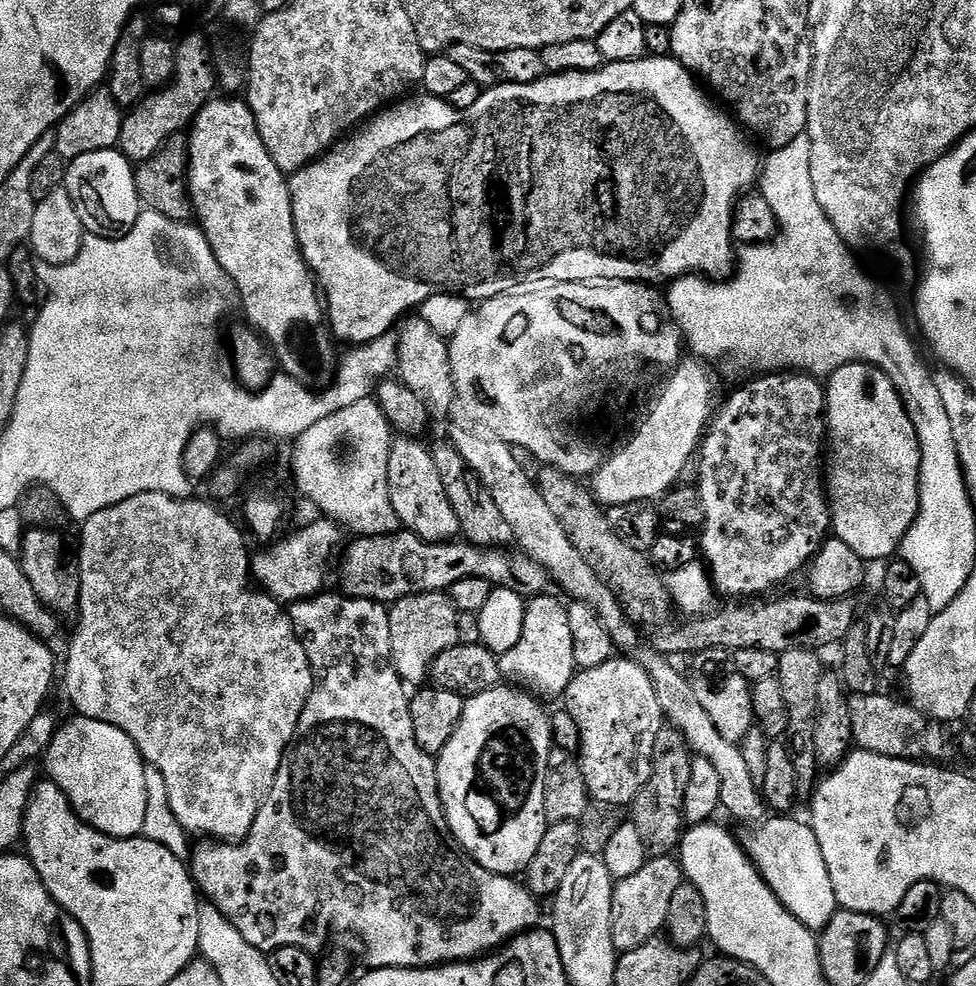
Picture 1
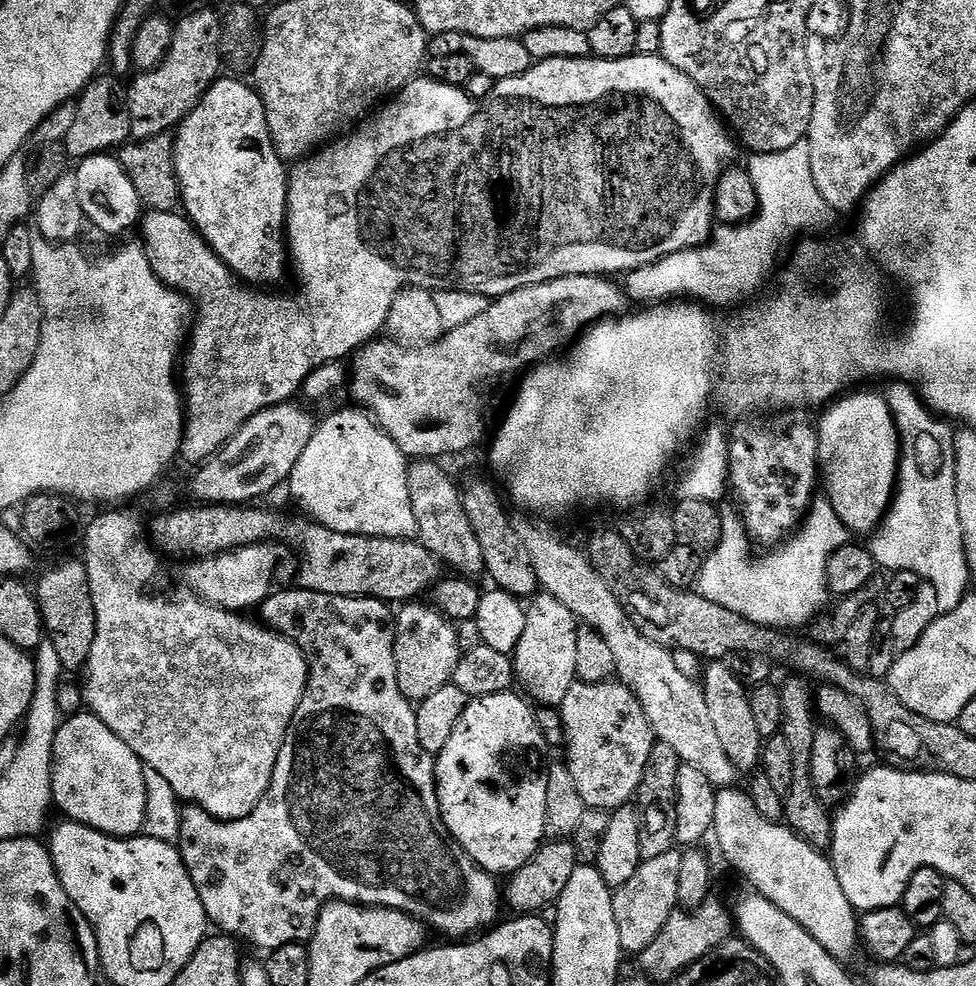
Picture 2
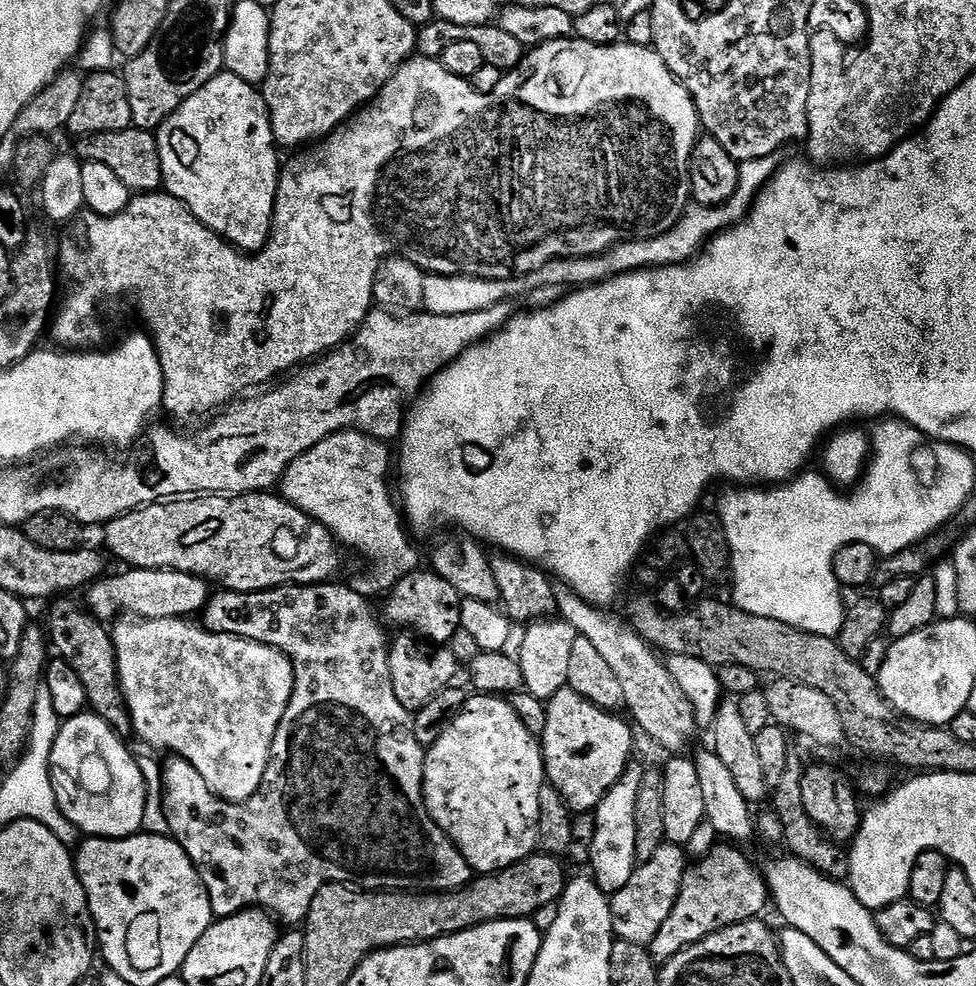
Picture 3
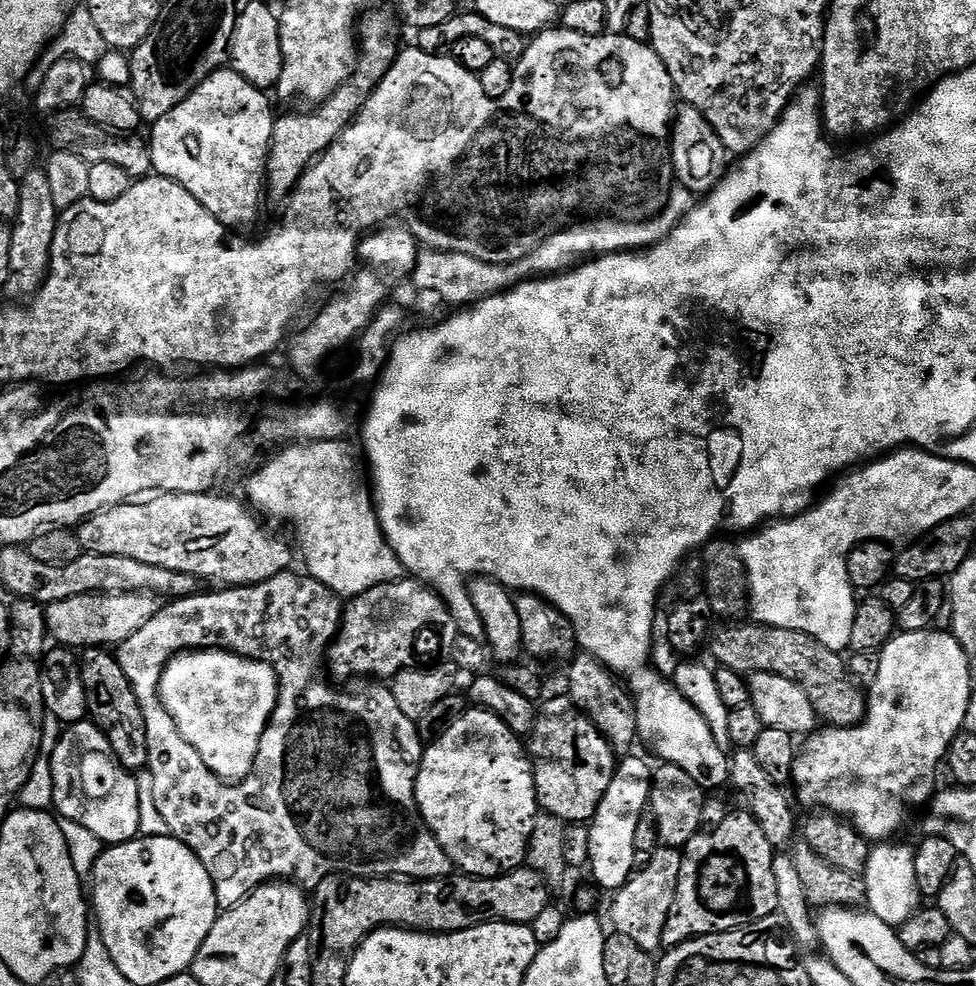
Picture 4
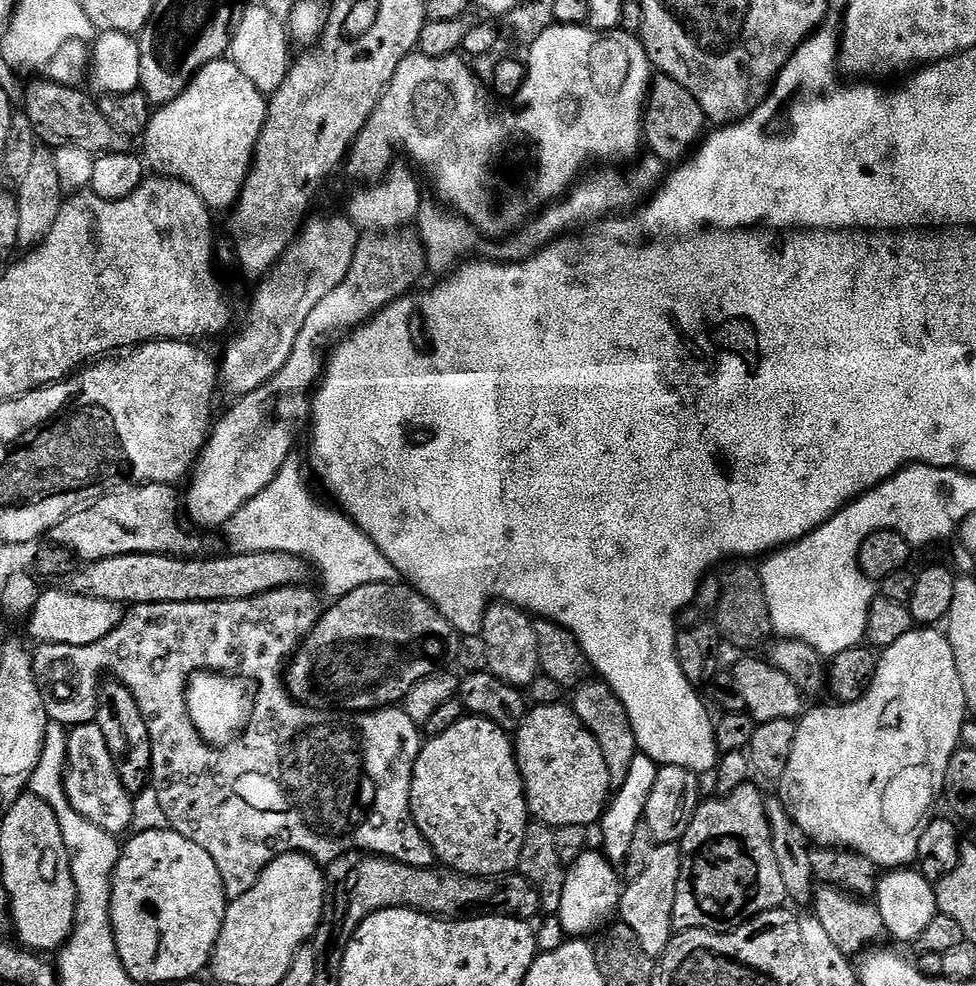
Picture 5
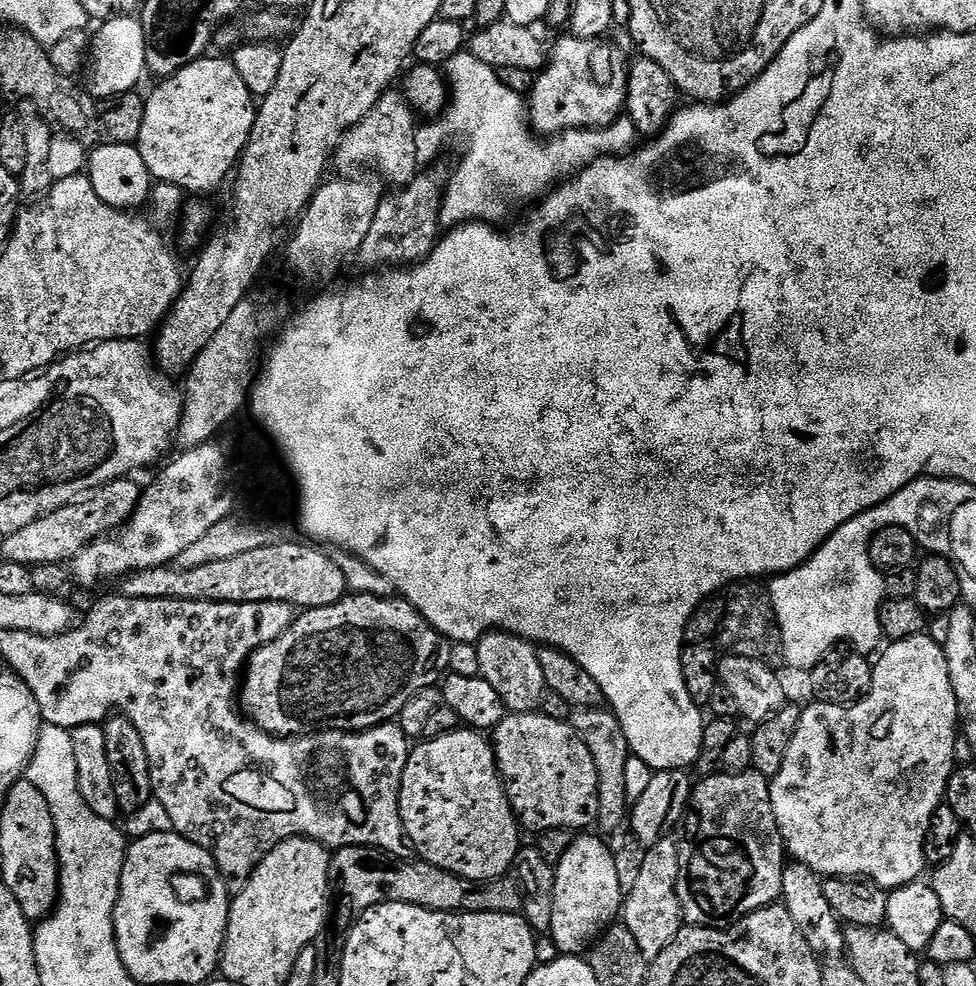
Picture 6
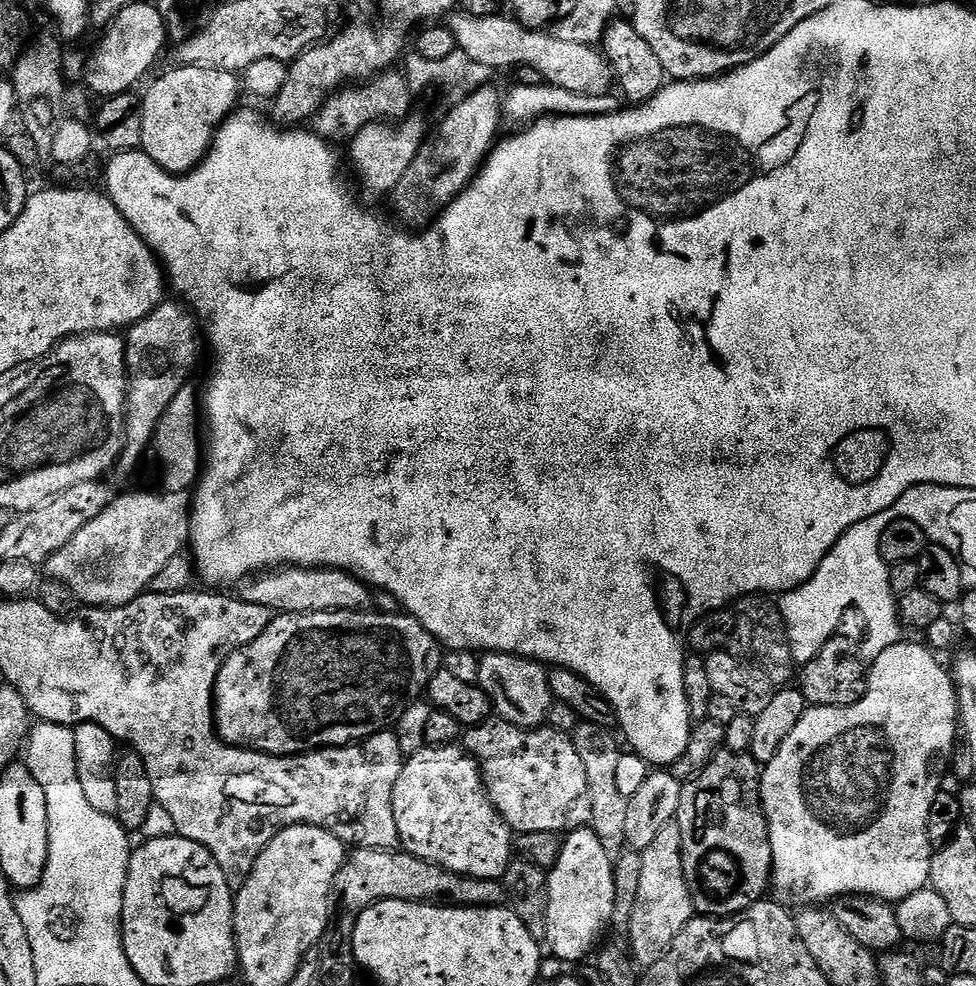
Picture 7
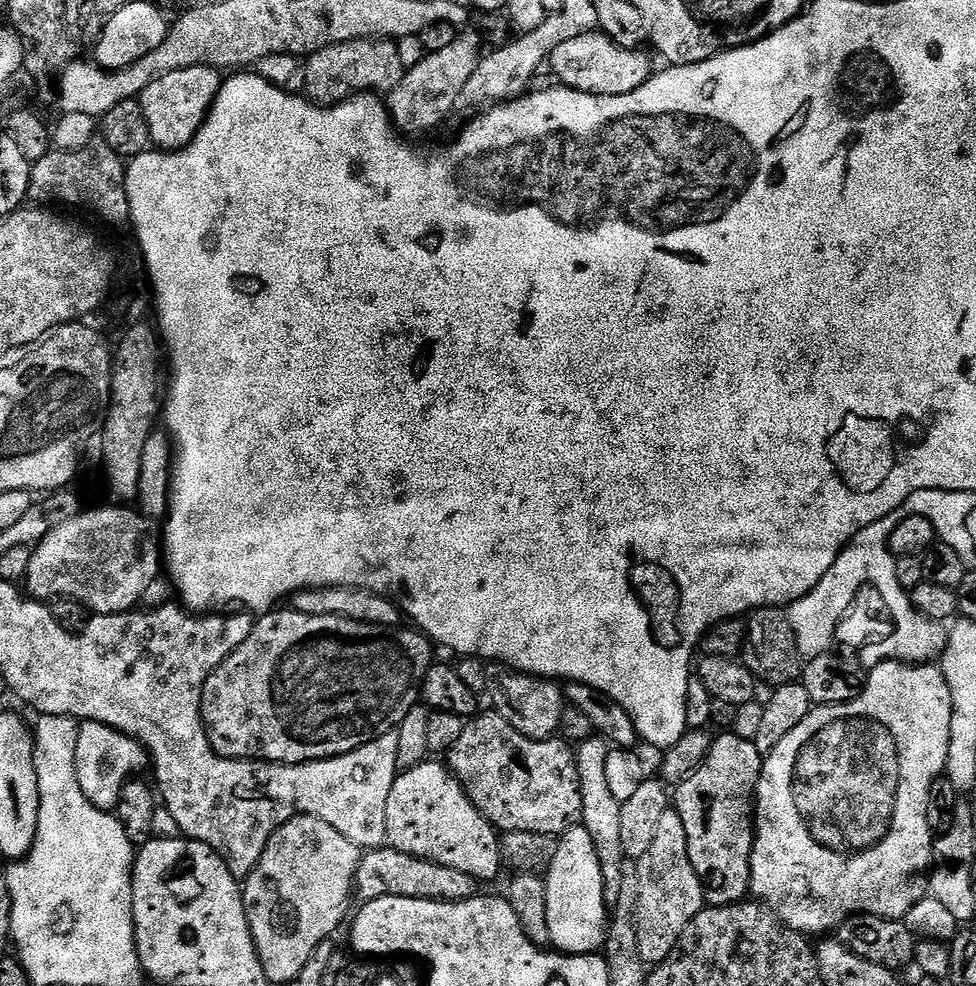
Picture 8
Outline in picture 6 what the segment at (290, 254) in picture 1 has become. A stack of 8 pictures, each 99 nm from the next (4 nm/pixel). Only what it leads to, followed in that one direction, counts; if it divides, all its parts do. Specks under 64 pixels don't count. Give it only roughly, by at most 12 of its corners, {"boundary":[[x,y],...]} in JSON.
{"boundary":[[201,58],[144,101],[153,181],[212,192],[257,101],[233,61]]}

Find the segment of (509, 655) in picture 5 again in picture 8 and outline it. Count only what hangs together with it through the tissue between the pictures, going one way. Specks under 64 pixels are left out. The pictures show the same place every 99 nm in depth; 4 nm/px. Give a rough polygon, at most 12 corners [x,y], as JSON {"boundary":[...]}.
{"boundary":[[492,662],[484,692],[518,734],[557,735],[566,707],[555,680]]}

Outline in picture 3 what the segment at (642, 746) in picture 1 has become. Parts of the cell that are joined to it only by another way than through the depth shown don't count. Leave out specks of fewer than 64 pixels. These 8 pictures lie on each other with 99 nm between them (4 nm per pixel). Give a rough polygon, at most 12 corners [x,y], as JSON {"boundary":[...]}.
{"boundary":[[573,688],[546,703],[547,783],[591,813],[633,759],[633,725]]}

